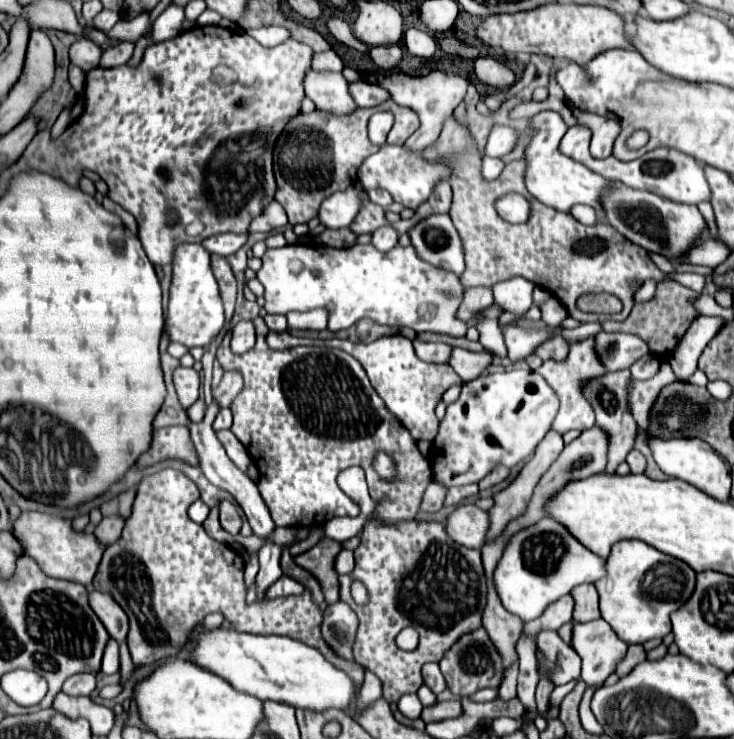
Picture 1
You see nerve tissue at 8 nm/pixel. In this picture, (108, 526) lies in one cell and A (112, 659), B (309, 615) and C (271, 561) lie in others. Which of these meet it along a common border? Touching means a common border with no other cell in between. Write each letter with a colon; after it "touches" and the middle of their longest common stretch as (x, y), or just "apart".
A: apart
B: touches (118, 538)
C: apart

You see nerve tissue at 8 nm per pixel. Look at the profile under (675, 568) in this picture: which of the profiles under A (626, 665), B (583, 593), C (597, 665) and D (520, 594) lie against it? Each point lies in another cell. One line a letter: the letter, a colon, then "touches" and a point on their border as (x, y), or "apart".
A: touches (635, 643)
B: touches (598, 599)
C: touches (614, 631)
D: touches (604, 569)

